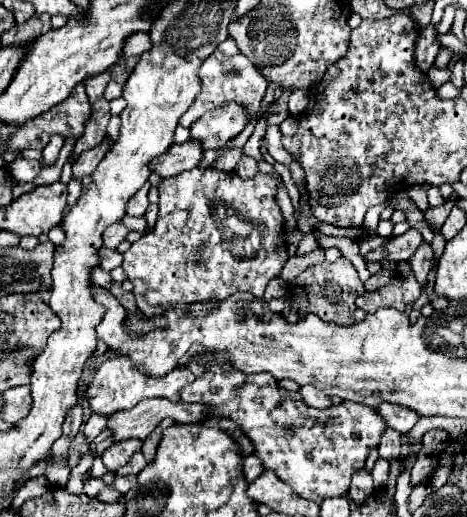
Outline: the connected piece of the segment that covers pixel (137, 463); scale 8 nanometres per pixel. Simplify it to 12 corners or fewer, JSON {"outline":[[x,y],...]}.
{"outline":[[136,452],[132,460],[116,470],[116,476],[138,474],[146,466],[142,452]]}

